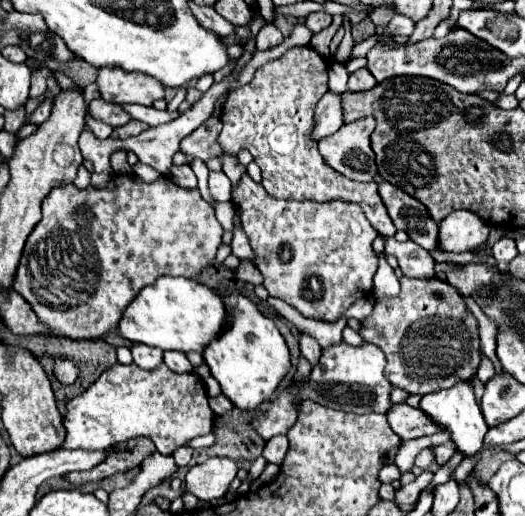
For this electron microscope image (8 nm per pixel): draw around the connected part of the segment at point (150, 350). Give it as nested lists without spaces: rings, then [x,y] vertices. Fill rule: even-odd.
[[[133,344],[131,352],[133,352],[133,362],[143,370],[153,370],[163,364],[163,350],[159,348],[145,346],[145,344]]]

